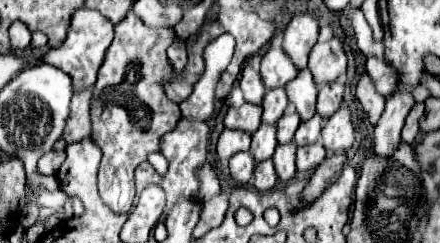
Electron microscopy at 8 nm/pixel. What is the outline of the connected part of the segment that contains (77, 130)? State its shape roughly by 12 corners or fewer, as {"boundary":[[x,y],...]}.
{"boundary":[[91,90],[71,98],[71,114],[61,140],[67,144],[89,138]]}

